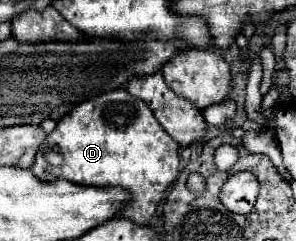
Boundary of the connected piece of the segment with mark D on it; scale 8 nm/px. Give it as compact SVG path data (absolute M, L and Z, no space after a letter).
M110 90L92 100L78 104L72 112L68 112L68 116L58 120L54 132L46 136L44 144L36 154L36 160L32 164L32 174L44 182L54 182L56 178L64 178L82 186L122 188L126 194L132 196L130 202L138 214L120 214L120 216L136 224L148 224L156 214L156 206L162 200L164 192L178 176L178 164L180 164L178 148L180 144L162 130L162 126L158 124L158 120L154 118L152 110L144 100L130 96L126 90Z

